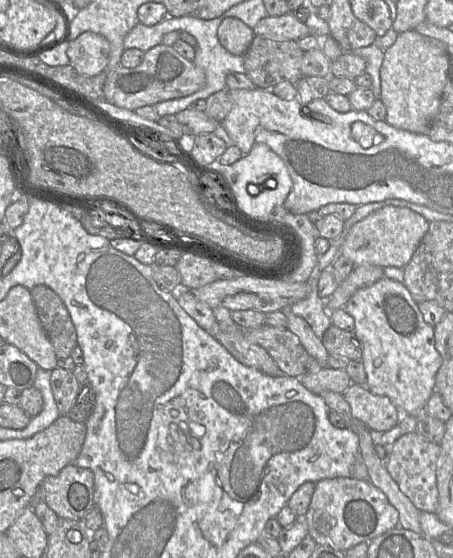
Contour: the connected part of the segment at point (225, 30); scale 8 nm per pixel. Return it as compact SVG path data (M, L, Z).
M227 17L218 27L217 36L221 45L233 55L244 55L255 34L253 29L238 18Z

